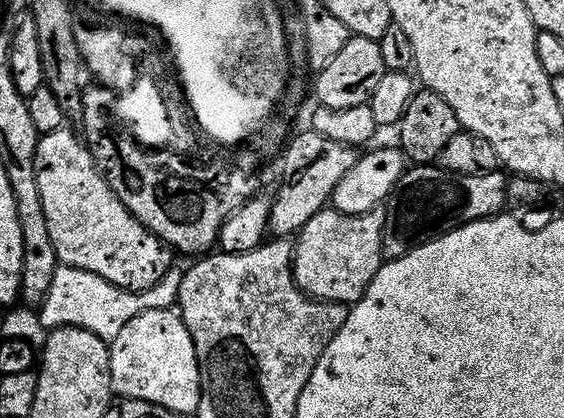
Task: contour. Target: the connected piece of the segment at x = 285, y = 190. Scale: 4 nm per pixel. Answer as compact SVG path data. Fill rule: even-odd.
M299 130L295 133L289 162L281 170L279 189L272 204L269 228L279 238L298 233L305 222L313 218L313 214L321 211L335 193L337 182L345 178L349 166L353 166L353 162L357 162L360 157L360 153L350 144L333 142L333 138L325 138L314 130L306 131Z

